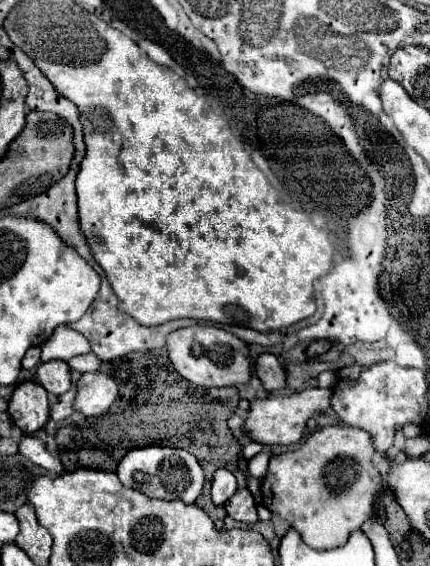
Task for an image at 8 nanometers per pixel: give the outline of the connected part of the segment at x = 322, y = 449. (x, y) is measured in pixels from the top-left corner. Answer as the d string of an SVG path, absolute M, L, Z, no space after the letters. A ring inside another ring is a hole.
M323 426L321 430L313 432L299 448L295 448L295 450L291 450L291 452L283 452L283 454L273 454L273 456L271 456L269 470L267 470L265 478L261 480L261 498L263 498L263 504L267 506L267 510L269 510L271 514L277 514L279 518L287 520L289 526L301 534L301 538L307 542L307 546L317 548L317 550L329 550L329 548L343 546L343 544L347 542L349 534L355 532L355 530L359 530L359 528L371 518L371 514L373 514L373 496L375 496L375 492L381 490L381 486L385 484L385 480L383 480L385 474L387 474L385 458L383 458L383 454L379 454L379 452L373 450L371 438L369 438L369 434L367 434L365 430L351 428L351 426Z

